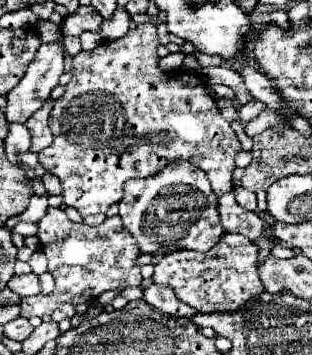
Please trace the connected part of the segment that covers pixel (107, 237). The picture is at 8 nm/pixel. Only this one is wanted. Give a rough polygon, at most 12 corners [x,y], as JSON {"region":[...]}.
{"region":[[47,208],[37,238],[51,294],[21,316],[141,284],[139,246],[119,216],[77,224]]}

